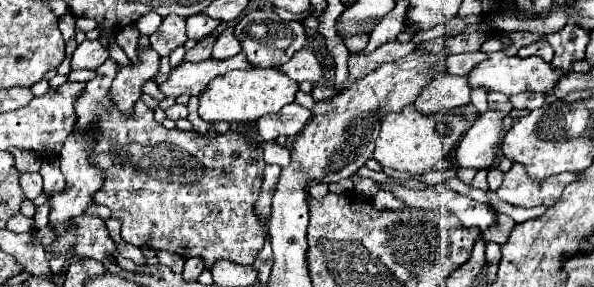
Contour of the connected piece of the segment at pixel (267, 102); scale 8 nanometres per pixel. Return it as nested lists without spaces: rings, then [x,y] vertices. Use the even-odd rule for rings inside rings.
[[[251,66],[249,70],[231,70],[219,78],[213,78],[209,86],[199,94],[199,116],[203,120],[225,120],[225,122],[255,122],[263,114],[275,114],[285,104],[293,102],[299,84],[287,74],[275,68]]]

